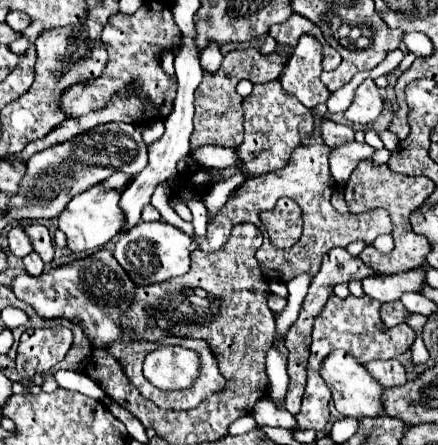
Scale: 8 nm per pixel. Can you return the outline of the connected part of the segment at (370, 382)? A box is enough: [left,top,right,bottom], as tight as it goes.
[321,350,383,418]

